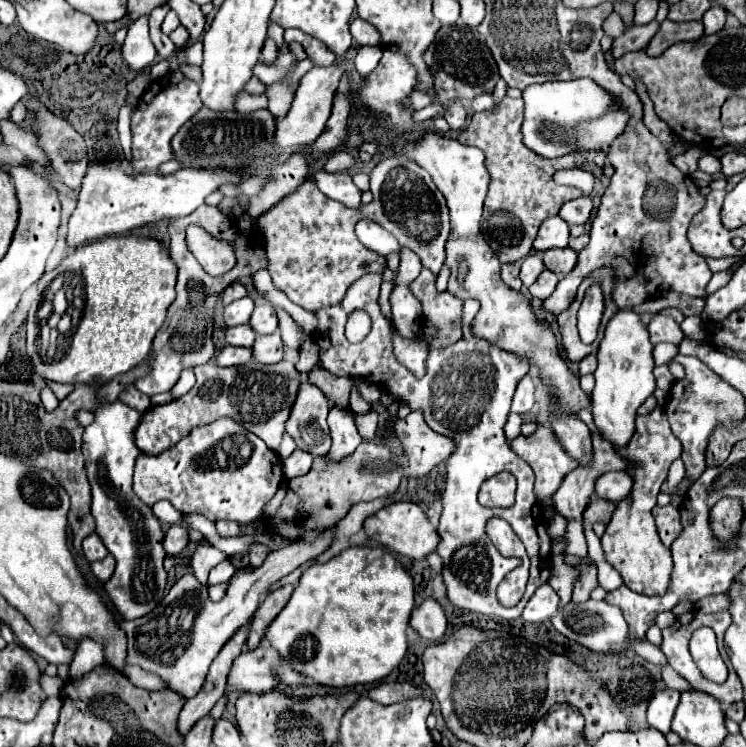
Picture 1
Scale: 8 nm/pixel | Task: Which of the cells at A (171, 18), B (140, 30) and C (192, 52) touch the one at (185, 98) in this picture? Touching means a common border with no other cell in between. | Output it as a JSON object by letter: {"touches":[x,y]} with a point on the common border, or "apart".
{"A":{"touches":[161,24]},"B":{"touches":[150,38]},"C":{"touches":[177,57]}}

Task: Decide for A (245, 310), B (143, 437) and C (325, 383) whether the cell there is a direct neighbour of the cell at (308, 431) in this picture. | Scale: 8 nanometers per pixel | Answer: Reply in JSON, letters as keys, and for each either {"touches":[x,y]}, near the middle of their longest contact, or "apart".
{"A":"apart","B":{"touches":[292,406]},"C":{"touches":[320,389]}}

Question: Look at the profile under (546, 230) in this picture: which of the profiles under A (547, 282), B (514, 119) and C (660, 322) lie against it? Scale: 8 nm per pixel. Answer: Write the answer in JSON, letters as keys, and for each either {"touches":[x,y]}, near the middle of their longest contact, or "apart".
{"A":"apart","B":{"touches":[539,227]},"C":"apart"}

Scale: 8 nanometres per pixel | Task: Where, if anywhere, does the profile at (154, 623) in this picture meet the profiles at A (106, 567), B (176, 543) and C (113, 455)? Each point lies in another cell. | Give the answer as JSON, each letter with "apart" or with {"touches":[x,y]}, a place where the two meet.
{"A":"apart","B":"apart","C":{"touches":[148,612]}}

